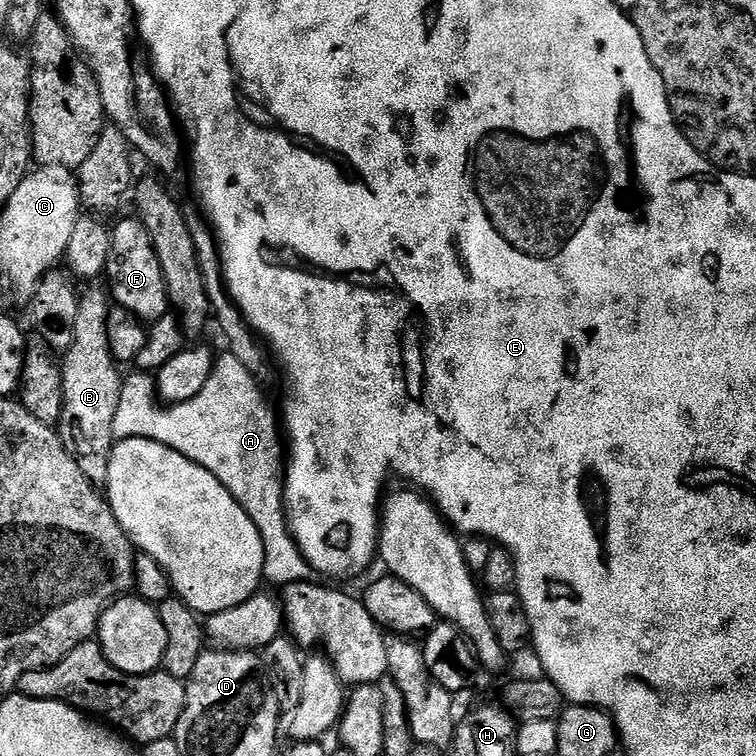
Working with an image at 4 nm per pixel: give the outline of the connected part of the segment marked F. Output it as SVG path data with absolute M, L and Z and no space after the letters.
M139 218L131 219L111 225L112 245L106 273L107 279L112 279L110 296L119 307L126 309L139 321L155 322L170 312L166 278L162 278L162 266L158 266L158 254L154 250L154 242L150 242L146 226Z

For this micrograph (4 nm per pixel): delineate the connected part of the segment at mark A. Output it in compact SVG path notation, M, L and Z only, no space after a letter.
M227 350L221 351L215 357L210 379L206 386L202 386L202 394L198 398L190 398L190 402L162 406L156 395L156 382L151 375L142 371L133 371L132 377L124 380L124 385L118 398L118 411L114 413L112 423L113 441L129 440L130 438L146 438L190 458L198 466L210 470L222 486L246 510L246 514L254 522L258 534L262 538L264 547L264 580L267 583L303 584L309 579L310 569L308 561L300 553L300 547L292 536L292 529L288 527L288 517L284 510L284 481L286 479L286 452L280 449L282 428L278 423L278 416L272 413L264 392L260 389L261 381L253 376L234 354Z

